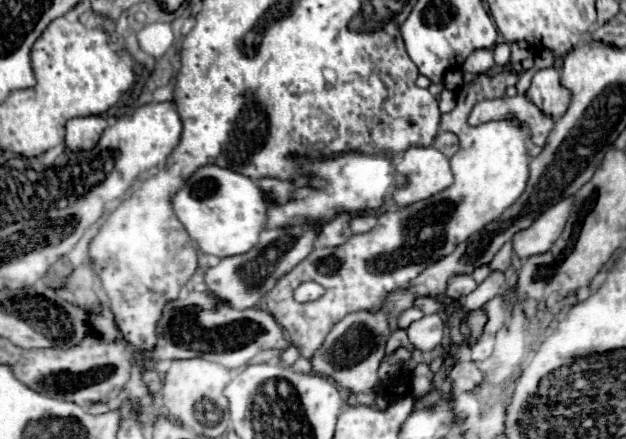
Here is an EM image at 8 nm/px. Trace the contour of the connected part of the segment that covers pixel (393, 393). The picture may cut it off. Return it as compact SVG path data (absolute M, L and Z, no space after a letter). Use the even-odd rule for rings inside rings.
M398 348L392 354L386 354L380 368L380 386L378 392L388 400L394 402L398 398L404 398L410 392L410 370L408 370L410 350Z

